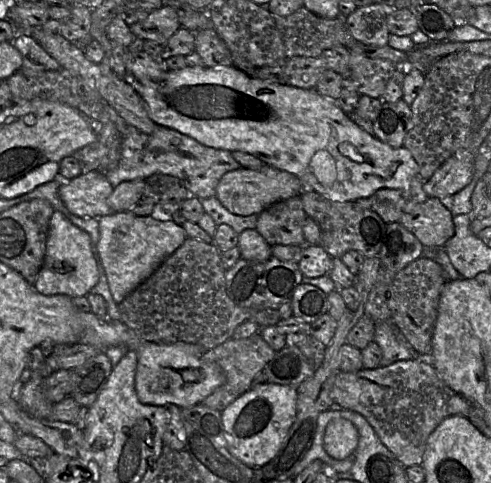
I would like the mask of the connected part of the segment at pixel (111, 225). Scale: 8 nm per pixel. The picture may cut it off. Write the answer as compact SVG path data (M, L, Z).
M125 211L97 219L99 240L95 249L116 304L123 301L135 288L149 278L158 266L172 255L187 238L185 231L179 225L161 213L139 217Z

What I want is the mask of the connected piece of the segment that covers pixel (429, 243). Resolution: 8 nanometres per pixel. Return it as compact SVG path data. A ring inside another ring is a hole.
M428 200L405 215L399 223L414 234L426 249L443 248L455 233L453 214L443 201Z

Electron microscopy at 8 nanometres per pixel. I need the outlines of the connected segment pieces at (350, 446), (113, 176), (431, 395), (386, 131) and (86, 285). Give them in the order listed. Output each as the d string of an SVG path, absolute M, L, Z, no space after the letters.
M344 418L329 422L324 435L324 449L329 456L343 460L353 454L358 445L359 434L355 425Z
M128 125L128 134L122 137L121 141L119 164L103 175L113 187L121 182L145 179L154 174L174 176L184 183L190 196L196 196L202 200L204 211L212 217L217 226L227 224L236 233L241 234L244 230L256 228L258 215L233 214L215 197L216 186L223 175L240 167L241 165L232 157L230 151L205 146L176 130L157 127L151 134L145 134Z
M418 358L374 369L340 371L331 397L343 409L364 416L382 443L405 467L422 465L428 437L445 418L454 415L467 417L470 412L470 402L451 389L433 365Z
M403 99L395 103L383 101L380 112L373 121L373 135L391 147L400 148L404 146L411 119L411 105Z
M54 210L49 220L45 256L33 286L43 295L87 296L98 283L94 254L88 233L76 227L61 212Z

